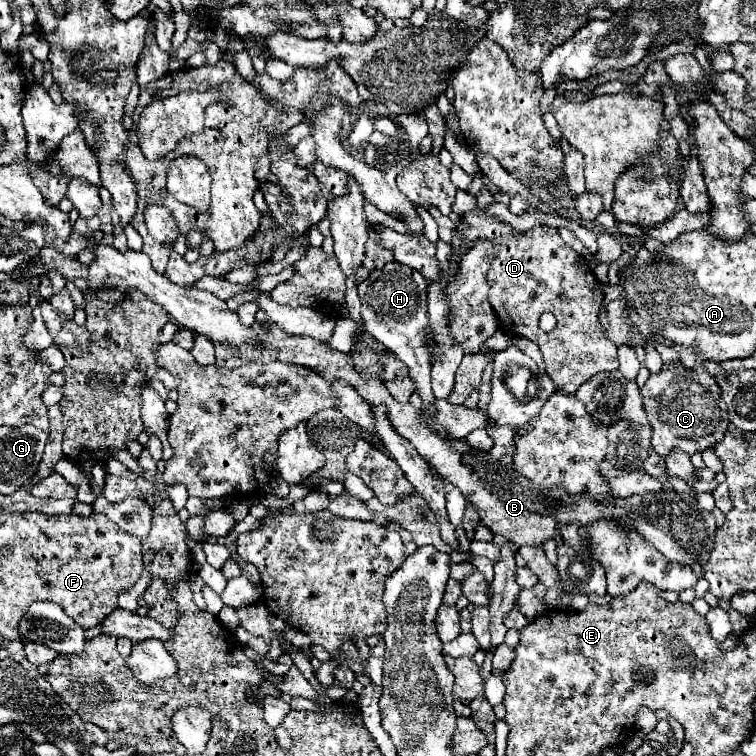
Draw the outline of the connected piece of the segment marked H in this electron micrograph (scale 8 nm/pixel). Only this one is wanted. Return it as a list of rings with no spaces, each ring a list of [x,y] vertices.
[[[386,263],[382,269],[372,271],[370,277],[358,285],[358,295],[362,299],[364,329],[384,343],[410,369],[410,377],[424,405],[434,407],[436,397],[430,387],[430,351],[424,345],[424,329],[428,325],[426,287],[426,277],[416,269],[410,269],[402,263]]]

